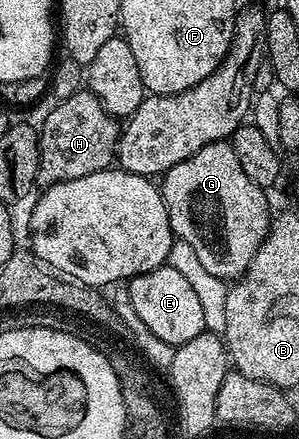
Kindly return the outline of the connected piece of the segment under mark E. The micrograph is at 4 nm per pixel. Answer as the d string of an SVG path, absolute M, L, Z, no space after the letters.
M169 264L162 265L160 269L154 269L148 273L143 273L139 277L133 277L126 282L125 289L131 296L131 309L135 312L135 317L156 337L159 341L164 341L170 347L178 347L189 343L189 339L197 339L207 329L205 323L205 311L193 291L193 287L173 267Z

